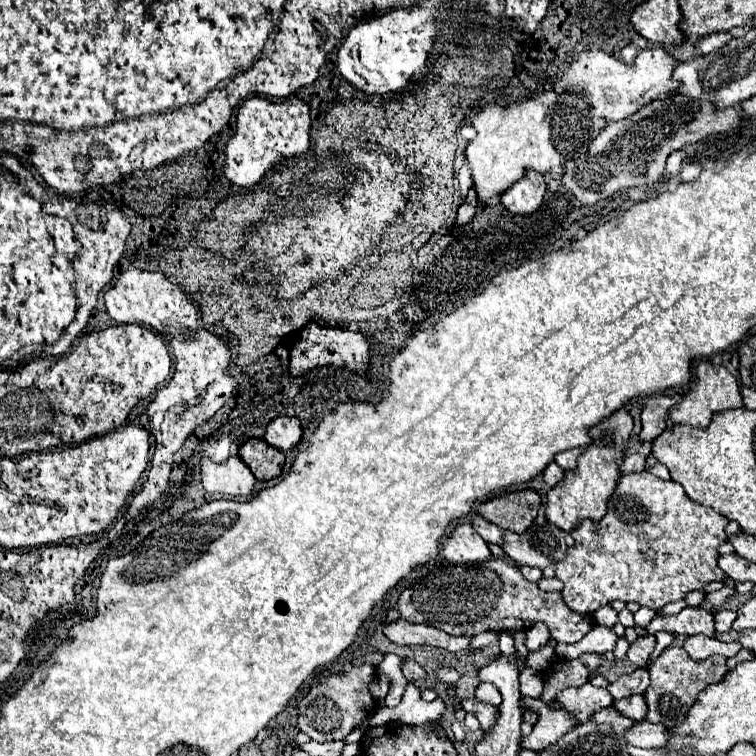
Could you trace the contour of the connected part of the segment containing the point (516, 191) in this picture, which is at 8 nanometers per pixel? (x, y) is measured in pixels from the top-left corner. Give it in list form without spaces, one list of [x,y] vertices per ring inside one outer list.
[[[536,172],[526,174],[526,178],[520,178],[510,190],[506,190],[506,196],[502,198],[502,204],[512,212],[512,214],[532,214],[542,206],[546,194],[546,182],[542,176]]]

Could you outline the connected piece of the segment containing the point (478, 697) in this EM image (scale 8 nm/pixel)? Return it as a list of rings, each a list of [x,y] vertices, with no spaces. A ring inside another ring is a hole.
[[[485,682],[478,686],[478,690],[474,694],[474,700],[476,702],[486,702],[486,704],[500,704],[502,702],[502,696],[496,690],[496,686],[492,686],[492,683]]]

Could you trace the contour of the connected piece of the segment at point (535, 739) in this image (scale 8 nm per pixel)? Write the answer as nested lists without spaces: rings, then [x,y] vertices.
[[[522,698],[522,706],[540,714],[532,734],[522,738],[522,748],[528,750],[544,750],[552,746],[578,724],[578,720],[568,710],[550,710],[540,704],[540,698]]]

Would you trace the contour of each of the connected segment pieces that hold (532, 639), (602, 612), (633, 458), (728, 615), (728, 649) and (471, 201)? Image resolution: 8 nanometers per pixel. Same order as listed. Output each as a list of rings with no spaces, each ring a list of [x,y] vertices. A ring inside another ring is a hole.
[[[538,622],[538,624],[534,624],[532,628],[526,630],[526,636],[528,636],[528,640],[526,640],[528,650],[538,650],[538,648],[542,648],[542,646],[548,644],[548,640],[550,640],[550,630],[548,630],[546,624]]]
[[[609,605],[602,606],[596,610],[596,618],[594,620],[596,620],[598,626],[612,628],[618,622],[618,612],[614,608],[610,608]]]
[[[630,454],[630,456],[626,456],[624,458],[624,462],[622,462],[622,466],[620,466],[620,472],[624,474],[624,472],[642,472],[642,470],[646,470],[646,454]]]
[[[720,610],[720,612],[716,612],[716,614],[714,614],[716,632],[720,632],[720,634],[730,632],[734,620],[736,620],[736,612],[730,612],[730,610]]]
[[[696,634],[696,636],[688,636],[688,640],[684,642],[684,650],[690,654],[692,660],[706,660],[714,654],[720,656],[734,656],[742,646],[738,642],[720,642],[718,638],[708,638],[704,634]]]
[[[470,188],[464,204],[458,208],[458,216],[456,216],[456,226],[464,226],[472,220],[474,212],[476,212],[476,206],[478,206],[478,200],[476,200],[476,194],[474,194],[474,188]]]

